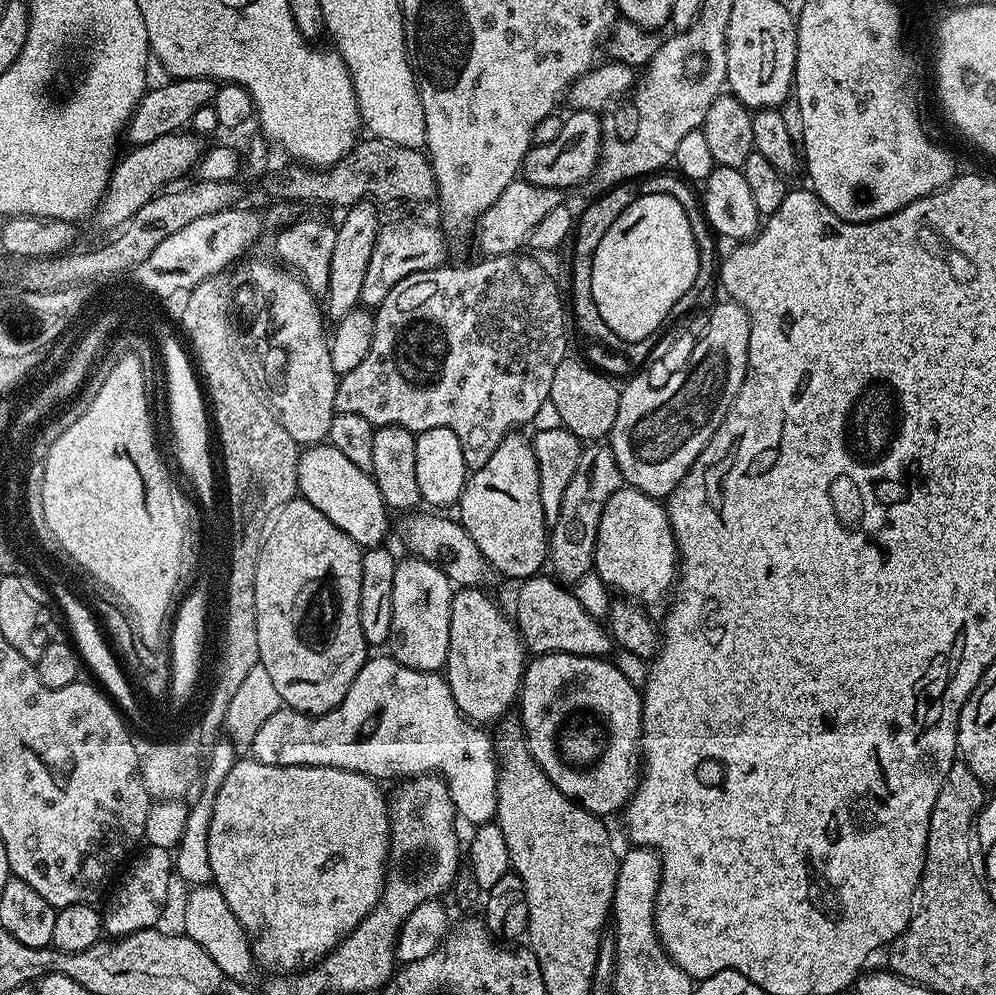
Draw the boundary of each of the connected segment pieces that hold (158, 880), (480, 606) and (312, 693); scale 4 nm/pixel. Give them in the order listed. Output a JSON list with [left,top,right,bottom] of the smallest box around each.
[[102,847,174,938],[446,587,526,726],[254,498,370,716]]

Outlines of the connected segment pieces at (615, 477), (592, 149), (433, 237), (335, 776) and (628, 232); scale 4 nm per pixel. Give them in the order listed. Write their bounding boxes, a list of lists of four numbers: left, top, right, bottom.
[[548,442,622,586],[522,111,601,190],[360,224,446,306],[209,758,390,974],[593,194,698,340]]

